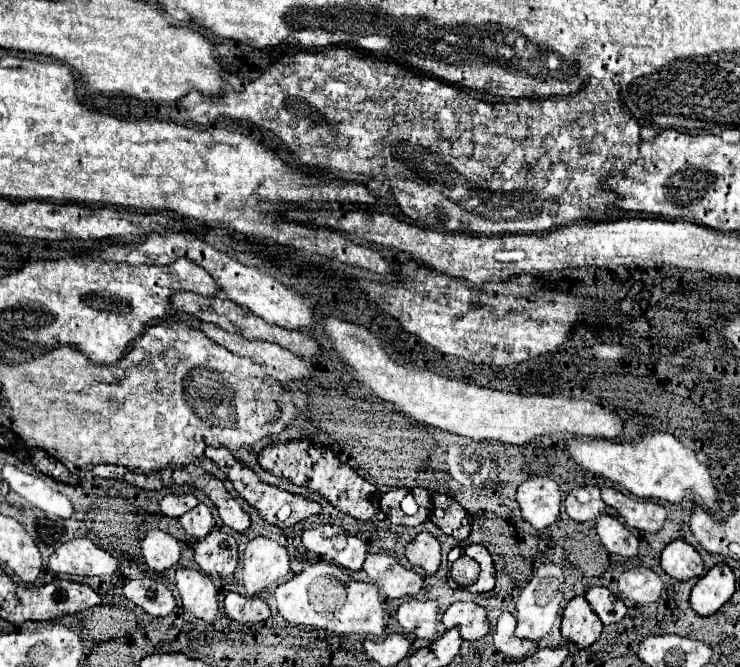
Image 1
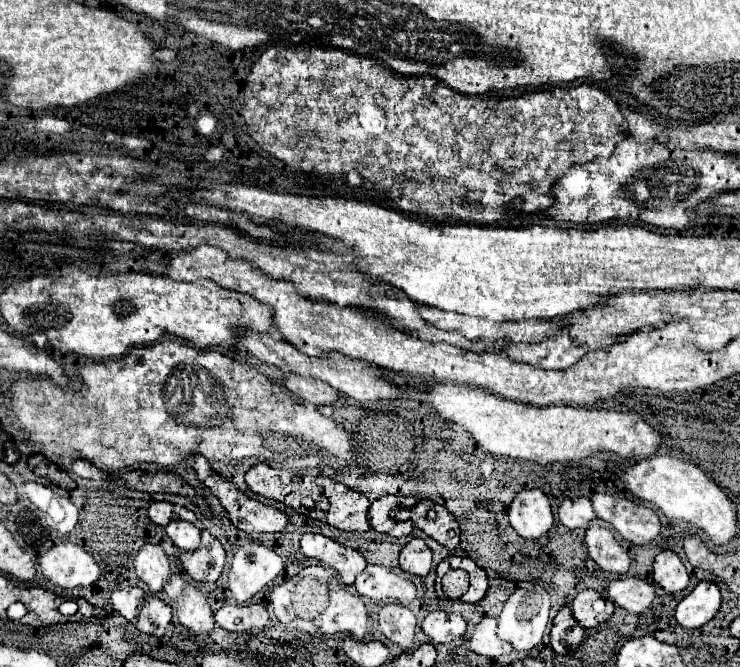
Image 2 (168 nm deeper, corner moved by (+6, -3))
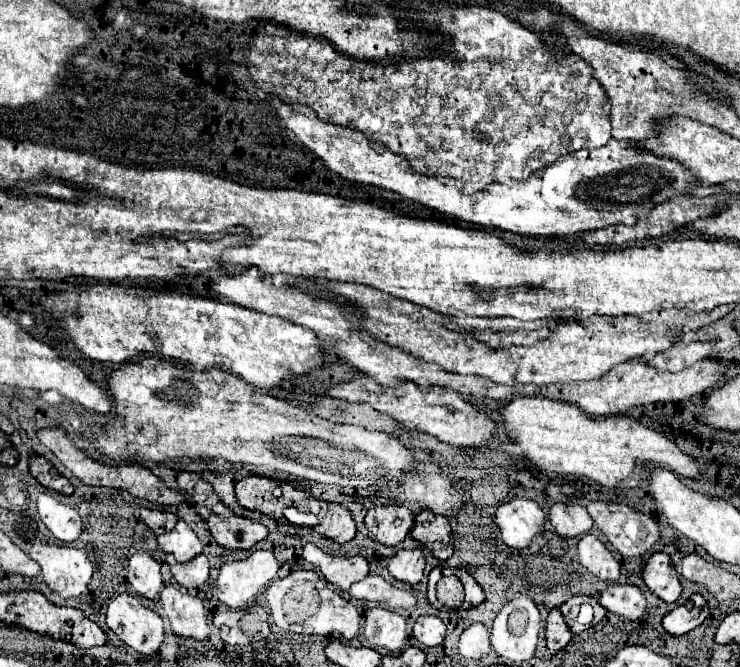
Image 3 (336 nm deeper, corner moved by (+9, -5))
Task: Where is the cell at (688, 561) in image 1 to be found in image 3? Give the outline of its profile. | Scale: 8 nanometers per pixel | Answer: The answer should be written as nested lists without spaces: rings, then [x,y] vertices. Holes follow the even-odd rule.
[[[656,552],[650,556],[642,578],[652,594],[656,594],[664,602],[676,602],[682,586],[676,576],[676,568],[670,562],[670,556],[664,552]]]

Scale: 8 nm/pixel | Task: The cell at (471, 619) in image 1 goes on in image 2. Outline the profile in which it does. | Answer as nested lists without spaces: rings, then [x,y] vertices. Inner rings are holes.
[[[431,612],[423,624],[423,632],[437,644],[447,644],[461,638],[467,630],[467,620],[455,612]]]

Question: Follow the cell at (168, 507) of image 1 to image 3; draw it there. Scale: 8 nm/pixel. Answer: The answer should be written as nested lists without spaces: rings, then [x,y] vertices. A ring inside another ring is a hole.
[[[142,508],[140,516],[142,516],[144,524],[154,532],[154,536],[170,532],[176,526],[176,522],[178,522],[176,514],[160,512],[160,510],[150,510],[150,508]]]

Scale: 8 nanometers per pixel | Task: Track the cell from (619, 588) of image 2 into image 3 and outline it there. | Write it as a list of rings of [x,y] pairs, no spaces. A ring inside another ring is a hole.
[[[612,584],[608,586],[598,602],[612,614],[628,620],[638,620],[646,610],[646,598],[640,588],[632,584]]]

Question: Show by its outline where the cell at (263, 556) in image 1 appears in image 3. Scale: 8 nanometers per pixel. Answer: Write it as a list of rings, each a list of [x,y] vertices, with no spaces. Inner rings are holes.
[[[256,550],[246,560],[234,560],[220,568],[216,580],[218,600],[232,610],[246,604],[278,574],[278,560],[272,550]]]

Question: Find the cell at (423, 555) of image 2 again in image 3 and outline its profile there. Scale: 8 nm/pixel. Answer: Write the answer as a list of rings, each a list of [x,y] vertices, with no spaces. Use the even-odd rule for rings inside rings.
[[[398,550],[394,558],[388,562],[388,572],[406,584],[418,584],[424,574],[424,554],[422,550]]]

